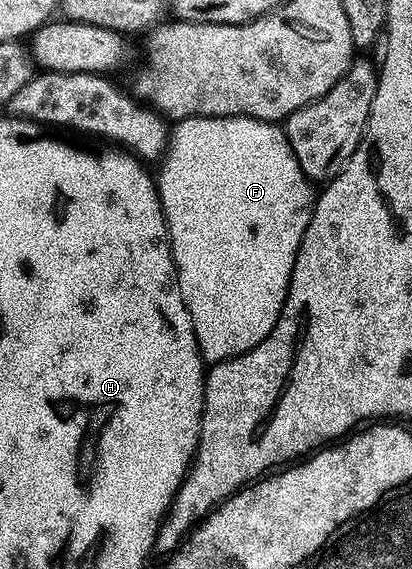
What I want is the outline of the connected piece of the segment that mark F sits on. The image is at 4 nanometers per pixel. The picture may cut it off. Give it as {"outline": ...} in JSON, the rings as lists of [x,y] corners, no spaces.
{"outline":[[[187,115],[176,120],[174,124],[169,129],[166,156],[170,158],[177,156],[178,153],[202,153],[201,161],[195,163],[167,163],[158,166],[158,168],[160,167],[159,173],[157,172],[159,202],[163,205],[163,217],[167,220],[167,234],[171,240],[171,254],[175,260],[175,278],[179,280],[181,295],[185,299],[185,307],[191,316],[193,331],[199,344],[199,354],[202,355],[204,362],[228,361],[253,347],[257,347],[257,343],[261,343],[269,335],[269,331],[273,331],[273,327],[283,310],[289,284],[286,276],[279,277],[279,249],[275,246],[275,227],[302,229],[308,226],[311,213],[315,210],[317,189],[314,184],[279,185],[279,151],[274,148],[255,149],[257,121],[254,117],[190,117]]]}

